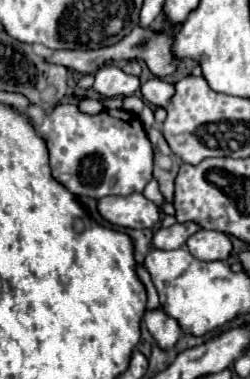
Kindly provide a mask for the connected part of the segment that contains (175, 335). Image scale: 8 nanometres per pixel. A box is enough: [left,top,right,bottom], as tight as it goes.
[145,308,181,350]

